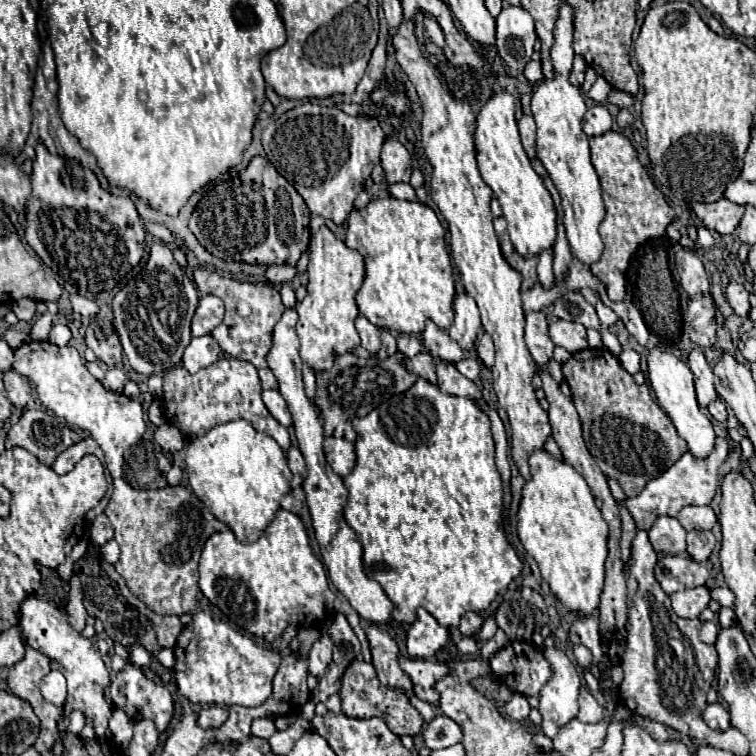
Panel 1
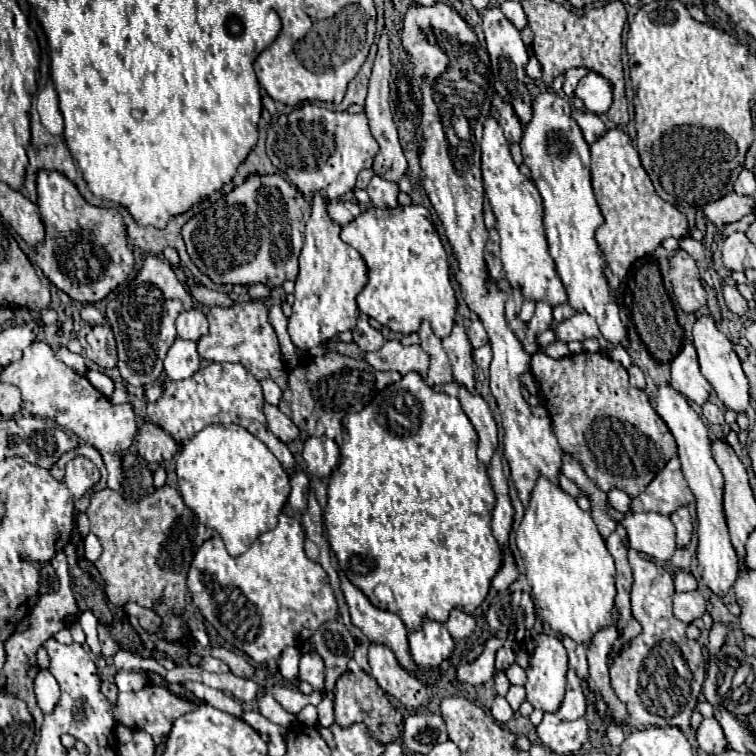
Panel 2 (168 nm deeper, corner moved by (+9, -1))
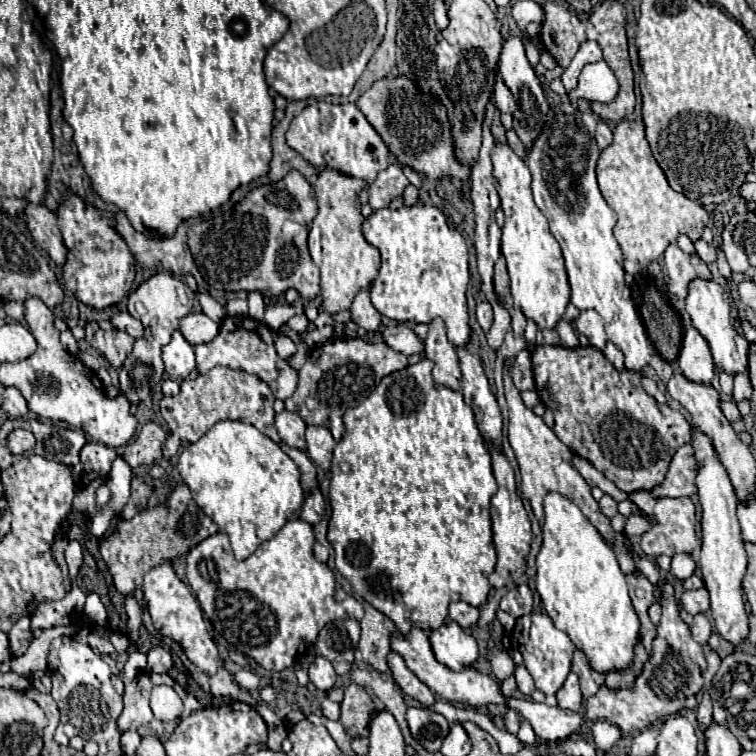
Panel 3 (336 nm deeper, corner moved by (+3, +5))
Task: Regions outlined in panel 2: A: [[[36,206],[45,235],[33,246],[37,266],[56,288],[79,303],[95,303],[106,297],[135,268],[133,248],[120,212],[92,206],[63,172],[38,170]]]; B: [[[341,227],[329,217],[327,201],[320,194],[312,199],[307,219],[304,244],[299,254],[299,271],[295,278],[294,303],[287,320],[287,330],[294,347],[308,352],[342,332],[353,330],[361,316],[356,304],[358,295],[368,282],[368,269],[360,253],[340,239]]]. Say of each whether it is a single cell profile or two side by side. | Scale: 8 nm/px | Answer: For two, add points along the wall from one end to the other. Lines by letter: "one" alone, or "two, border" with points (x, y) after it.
A: one
B: one

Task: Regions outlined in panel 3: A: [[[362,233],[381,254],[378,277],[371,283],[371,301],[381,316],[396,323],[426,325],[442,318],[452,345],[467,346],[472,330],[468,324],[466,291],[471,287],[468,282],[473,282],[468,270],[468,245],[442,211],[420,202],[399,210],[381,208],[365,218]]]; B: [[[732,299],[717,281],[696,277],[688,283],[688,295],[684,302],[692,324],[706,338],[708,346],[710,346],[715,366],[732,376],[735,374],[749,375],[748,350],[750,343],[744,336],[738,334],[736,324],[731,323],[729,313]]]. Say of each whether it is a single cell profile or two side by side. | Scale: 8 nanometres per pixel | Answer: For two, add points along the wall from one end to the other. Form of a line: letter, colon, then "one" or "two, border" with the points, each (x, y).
A: one
B: one

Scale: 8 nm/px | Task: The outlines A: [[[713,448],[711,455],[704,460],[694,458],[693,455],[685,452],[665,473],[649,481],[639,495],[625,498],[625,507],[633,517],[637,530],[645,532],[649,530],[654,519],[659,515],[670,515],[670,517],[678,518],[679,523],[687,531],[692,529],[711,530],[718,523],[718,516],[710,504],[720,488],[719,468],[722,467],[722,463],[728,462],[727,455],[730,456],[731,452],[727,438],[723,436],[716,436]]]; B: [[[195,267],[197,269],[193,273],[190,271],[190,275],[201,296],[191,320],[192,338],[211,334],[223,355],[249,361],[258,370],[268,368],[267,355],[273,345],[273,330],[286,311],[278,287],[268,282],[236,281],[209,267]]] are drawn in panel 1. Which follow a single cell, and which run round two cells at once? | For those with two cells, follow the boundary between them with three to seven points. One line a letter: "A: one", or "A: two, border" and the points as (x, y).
A: two, border (709, 505), (686, 505), (677, 514), (678, 517)
B: two, border (201, 295), (214, 294), (223, 304), (222, 320), (211, 333)

